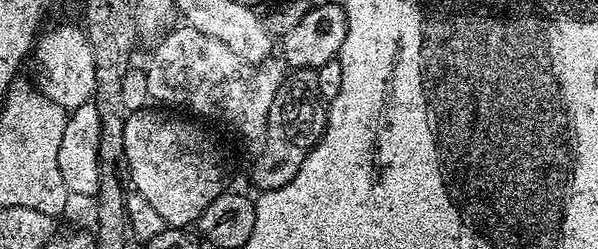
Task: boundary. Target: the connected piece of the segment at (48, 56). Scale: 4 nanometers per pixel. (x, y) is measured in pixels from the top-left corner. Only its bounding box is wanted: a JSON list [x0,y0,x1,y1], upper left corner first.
[30,24,96,111]

